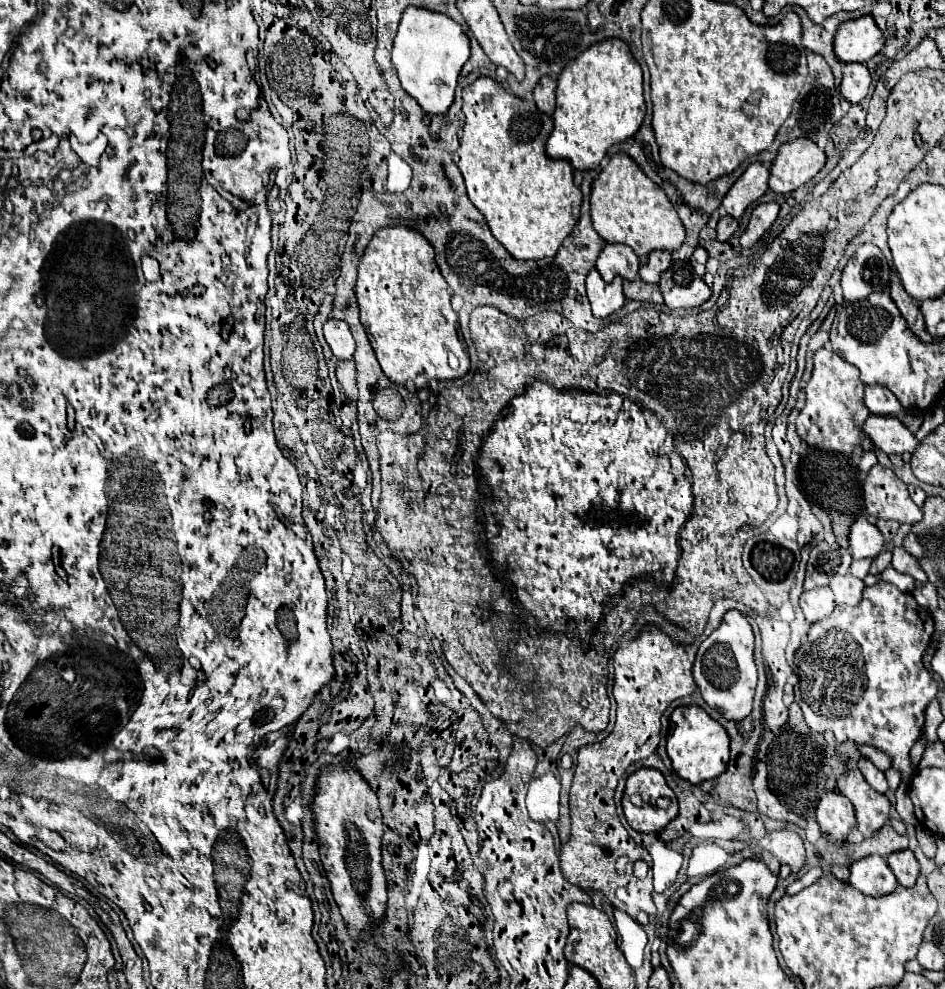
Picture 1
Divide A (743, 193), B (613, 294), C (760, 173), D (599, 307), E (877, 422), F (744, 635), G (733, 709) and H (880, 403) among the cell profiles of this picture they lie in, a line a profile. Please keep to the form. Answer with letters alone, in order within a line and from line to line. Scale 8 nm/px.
A C
B D
E
F G
H

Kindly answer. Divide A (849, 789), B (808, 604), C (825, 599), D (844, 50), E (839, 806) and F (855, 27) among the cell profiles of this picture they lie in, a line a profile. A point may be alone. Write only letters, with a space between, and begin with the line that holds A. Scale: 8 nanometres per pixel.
A
B C
D F
E

